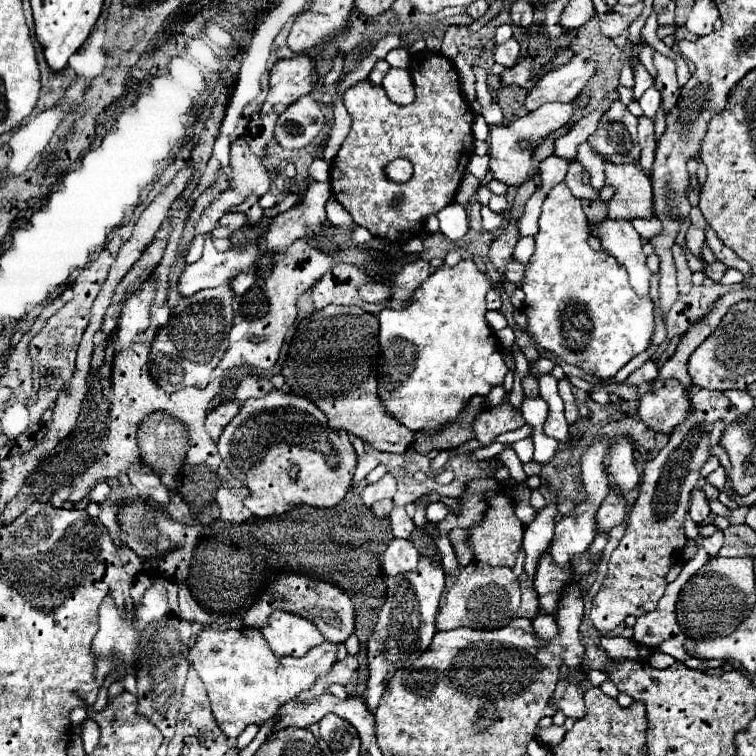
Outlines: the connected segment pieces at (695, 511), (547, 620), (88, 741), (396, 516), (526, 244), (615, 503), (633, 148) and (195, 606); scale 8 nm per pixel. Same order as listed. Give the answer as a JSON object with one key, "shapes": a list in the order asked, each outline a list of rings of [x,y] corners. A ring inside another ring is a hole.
{"shapes":[[[[695,487],[693,493],[691,493],[691,505],[689,505],[689,515],[695,523],[703,523],[707,519],[707,515],[711,513],[709,509],[709,501],[707,501],[707,495],[703,489]]],[[[539,615],[533,619],[533,629],[535,635],[541,641],[553,641],[559,633],[559,629],[555,629],[555,617],[553,615]]],[[[87,717],[81,725],[83,725],[81,739],[83,739],[85,751],[87,751],[87,755],[91,755],[91,753],[93,753],[93,749],[99,745],[99,733],[101,733],[101,729],[99,729],[99,725],[97,725],[91,717]]],[[[393,507],[391,515],[389,515],[389,521],[391,521],[391,529],[393,529],[393,535],[395,535],[395,537],[405,537],[405,539],[411,537],[415,525],[413,525],[413,521],[407,517],[405,507]]],[[[523,237],[519,239],[519,243],[515,245],[515,251],[513,251],[513,259],[521,265],[527,265],[527,261],[531,259],[533,255],[533,249],[535,249],[535,241],[533,237]]],[[[621,495],[617,497],[607,497],[603,505],[597,511],[595,517],[595,531],[599,533],[609,533],[617,523],[625,519],[625,501]]],[[[621,99],[613,101],[595,133],[587,137],[587,143],[615,163],[637,163],[641,151],[637,141],[637,117],[629,113]]],[[[185,581],[179,583],[179,613],[187,621],[197,621],[201,625],[211,625],[215,621],[213,613],[207,613],[199,607],[199,603],[193,599],[189,587]]]]}

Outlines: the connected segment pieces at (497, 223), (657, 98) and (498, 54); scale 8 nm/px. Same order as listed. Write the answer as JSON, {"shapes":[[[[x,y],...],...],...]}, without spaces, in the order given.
{"shapes":[[[[481,207],[481,217],[485,231],[495,231],[505,223],[505,213],[495,213],[489,207]]],[[[649,87],[643,93],[643,97],[639,99],[639,105],[641,105],[641,109],[643,109],[645,115],[651,115],[651,117],[657,115],[657,111],[661,107],[661,93],[655,87]]],[[[509,39],[503,45],[497,45],[495,49],[495,62],[505,67],[513,67],[519,61],[519,43],[517,39]]]]}

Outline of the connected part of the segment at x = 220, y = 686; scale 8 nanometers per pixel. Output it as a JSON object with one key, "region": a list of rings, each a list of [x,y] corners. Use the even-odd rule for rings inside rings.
{"region":[[[205,627],[189,651],[189,661],[207,687],[213,717],[219,729],[237,739],[249,723],[263,723],[275,711],[295,699],[303,689],[309,689],[319,675],[325,675],[337,661],[339,643],[325,641],[299,659],[277,659],[259,629],[243,627],[239,631]]]}

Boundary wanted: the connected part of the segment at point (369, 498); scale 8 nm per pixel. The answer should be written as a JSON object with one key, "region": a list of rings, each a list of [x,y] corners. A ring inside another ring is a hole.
{"region":[[[385,475],[381,481],[373,483],[373,485],[367,485],[361,493],[361,499],[367,507],[371,507],[373,503],[381,501],[381,499],[387,499],[387,497],[393,497],[395,495],[395,479],[393,475]]]}

